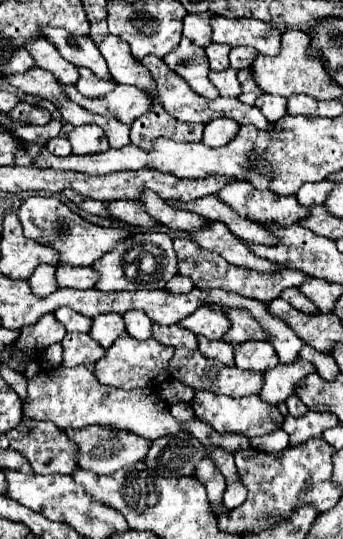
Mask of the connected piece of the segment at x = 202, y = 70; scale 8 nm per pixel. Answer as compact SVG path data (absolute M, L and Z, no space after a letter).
M182 37L180 45L164 57L164 63L202 97L206 99L218 97L218 89L208 79L210 67L208 67L208 57L204 53L204 47L192 43L188 37Z

